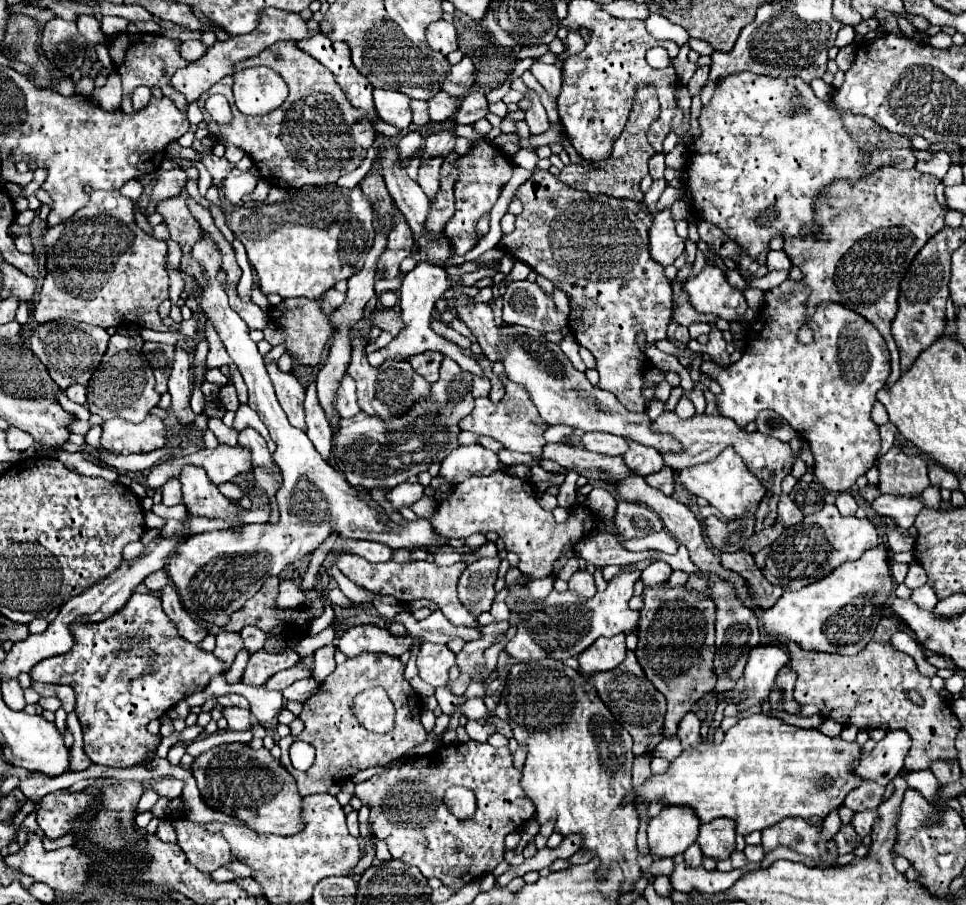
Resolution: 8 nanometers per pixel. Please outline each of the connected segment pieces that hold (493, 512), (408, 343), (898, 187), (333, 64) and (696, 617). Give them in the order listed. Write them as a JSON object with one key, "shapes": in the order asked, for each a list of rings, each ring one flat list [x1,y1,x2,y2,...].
{"shapes":[[[493,471,491,475,471,477,453,487,453,495,447,503,441,503,433,517,429,519,433,529,443,537,467,539,473,533,491,533,495,531,503,537,507,551,519,555,519,571,531,579,543,579,553,573,553,565,561,559,563,549,571,541,585,539,595,529,593,513,585,505,575,505,565,523,557,523,551,511,545,511,537,503,533,483,509,475,505,471]],[[417,263,417,267,413,271,409,271,405,277,403,277,403,283,401,283,401,289,399,289,399,307,401,307,401,317,405,321,405,329,401,331,401,335,397,335,385,349,379,349,379,351,373,351,371,353,371,359,373,359,373,367,379,367,383,361,387,359,407,359,411,355,417,355,417,353,423,353,423,351,439,351,441,355,449,357,453,355,453,361,465,369,465,371,479,371,481,367,471,359,467,357,459,345,439,337,431,327,431,315,433,315,433,307,435,307,435,301,449,289,449,279,445,275,445,271,437,265,431,265,431,263]],[[893,165,879,167,857,187,833,183,817,209,817,239,785,239,785,253,801,269,801,281,809,289,805,301,809,317,825,301,841,303,863,315,885,337,891,353,887,387,901,377,899,351,891,337,891,321,899,311,901,279,921,247,945,227,945,215,949,213,935,197,937,185,935,175,925,175,917,169,901,171]],[[317,33,305,41,299,41,299,47,323,63,333,75,349,103,357,109,365,111,365,117,373,127,377,127,377,113,373,105,373,87,371,83,359,75,359,71,351,63,349,47,341,41,331,41,325,35]],[[659,585,645,589,645,607,639,619,639,643,635,657,643,667,647,679,667,697,665,715,665,737,675,735,677,725,685,713,691,711,693,703,705,693,715,689,713,679,713,655,715,655,715,603,713,599,685,591,683,587,669,589]]]}

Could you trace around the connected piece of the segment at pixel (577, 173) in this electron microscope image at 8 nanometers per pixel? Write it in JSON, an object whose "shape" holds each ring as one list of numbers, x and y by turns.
{"shape":[[645,85,637,89,633,111,627,119,627,125,619,139,613,145,613,153,605,161,581,161,581,163,569,163,563,167,559,173,559,179,567,183,573,189,579,191,589,191,589,193,603,193,611,197,621,197,621,199,633,199,633,201,643,201,643,193,639,189,641,179,647,175,647,161,657,153,653,145,647,141,647,133,651,123,655,123,659,117,659,103,653,87]]}

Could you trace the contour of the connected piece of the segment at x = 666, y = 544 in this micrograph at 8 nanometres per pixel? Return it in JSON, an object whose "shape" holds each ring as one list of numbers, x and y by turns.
{"shape":[[663,529,657,535,645,535,645,537,635,537,635,539,625,539,621,533,615,533,617,541,627,549,627,551,663,551,663,553,677,553,679,543]]}

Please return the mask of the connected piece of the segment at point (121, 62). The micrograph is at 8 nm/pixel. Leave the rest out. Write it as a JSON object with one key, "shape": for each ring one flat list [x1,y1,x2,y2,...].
{"shape":[[119,33,115,35,107,49,109,49,109,55,111,55,111,61,115,65,115,71,121,75,121,81,123,81,123,95,125,97,131,97,133,91,139,87,139,85,147,85,147,87,159,87,163,91,165,97,169,97,179,111,185,111,187,107,187,99,179,93,175,93,169,85,173,73,179,69,179,67,185,67,189,65,181,55,179,55,179,47,181,47,181,41,179,39,169,39,169,37,163,37,163,35,151,35,151,33]]}

